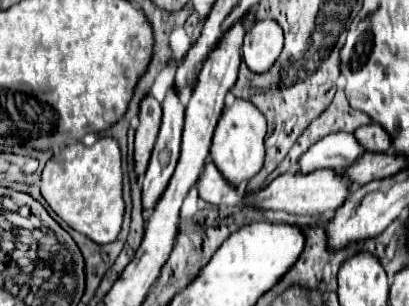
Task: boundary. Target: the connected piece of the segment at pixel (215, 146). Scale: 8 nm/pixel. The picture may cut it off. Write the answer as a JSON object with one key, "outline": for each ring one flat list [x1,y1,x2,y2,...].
{"outline":[[236,99,232,107,222,111,222,117,216,125,210,155,214,165,224,175,224,179,236,187,244,187,248,179,252,179,264,161,264,135,266,135,266,119,264,115,246,99]]}

